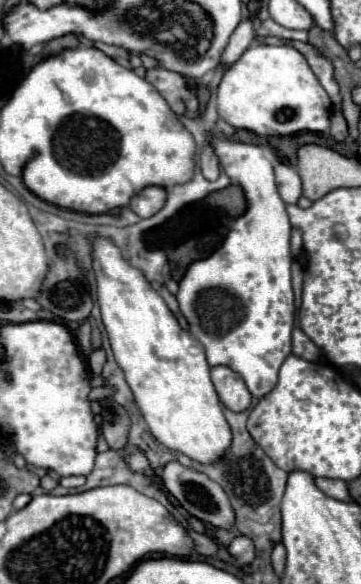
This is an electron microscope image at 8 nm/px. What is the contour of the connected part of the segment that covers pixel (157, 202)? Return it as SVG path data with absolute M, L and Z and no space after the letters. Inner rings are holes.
M148 186L138 196L132 198L130 210L134 210L140 218L150 218L162 210L164 202L166 202L166 190L156 188L156 186Z

